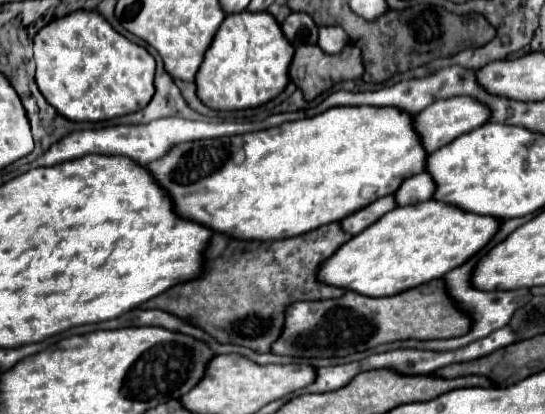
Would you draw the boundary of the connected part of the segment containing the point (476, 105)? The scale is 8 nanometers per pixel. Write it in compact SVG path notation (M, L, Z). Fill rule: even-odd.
M452 97L452 99L444 99L444 101L434 101L430 107L426 107L422 113L418 113L414 117L414 127L422 137L424 149L428 153L448 145L452 139L474 131L476 127L482 127L484 123L490 121L490 113L488 107L484 107L484 103L480 103L478 99L472 97Z

